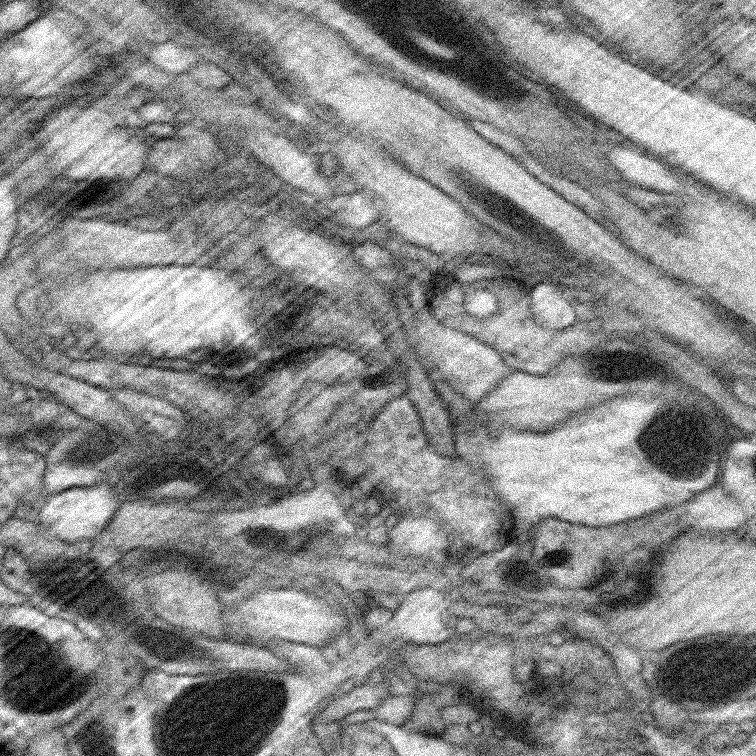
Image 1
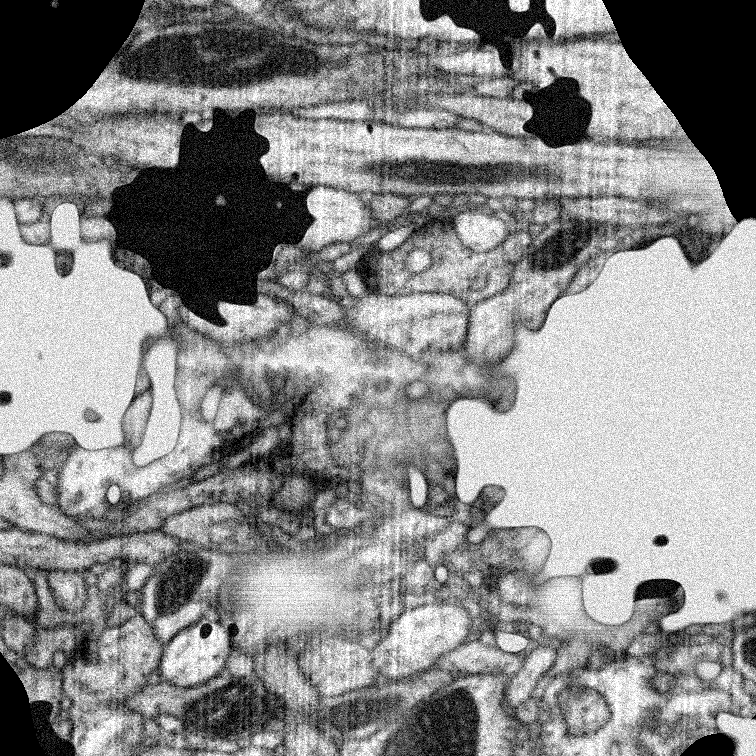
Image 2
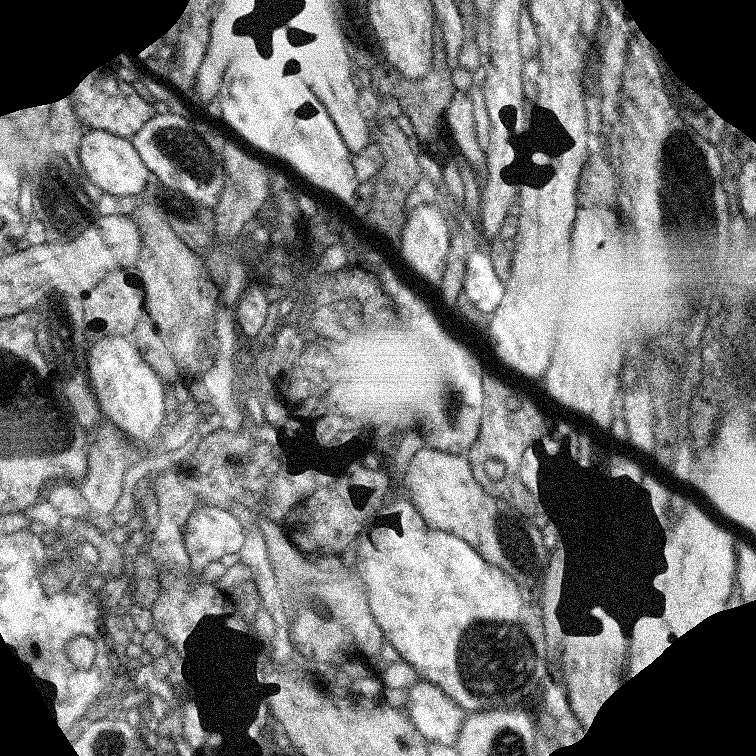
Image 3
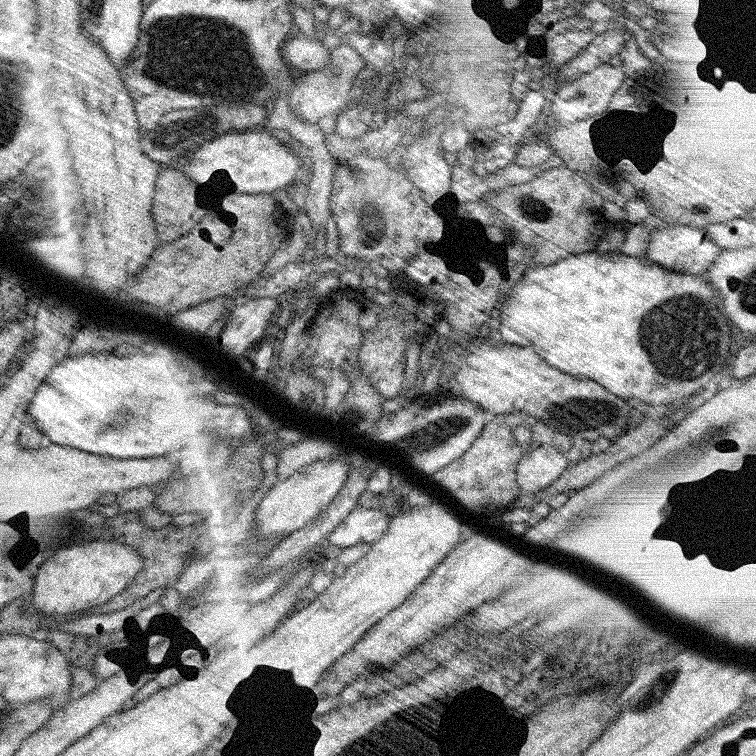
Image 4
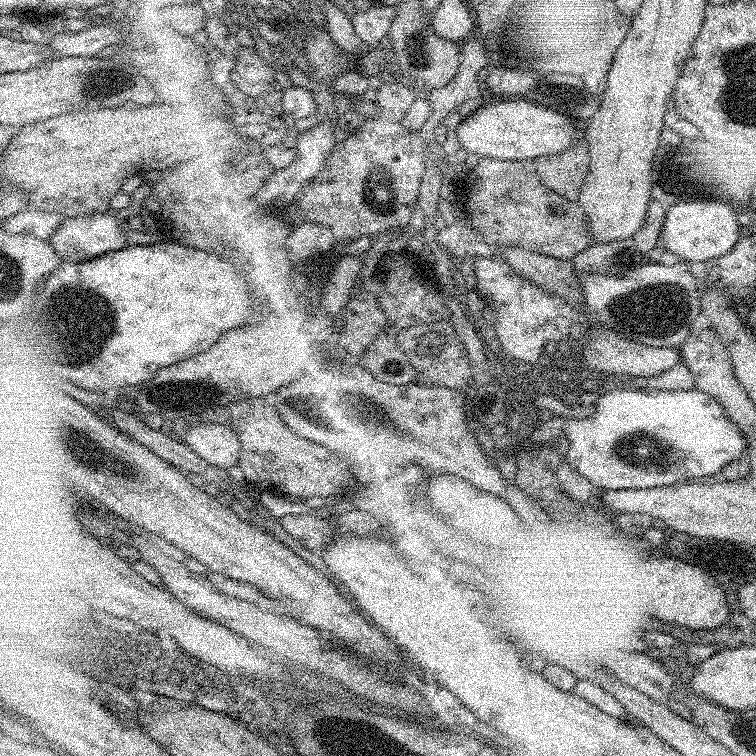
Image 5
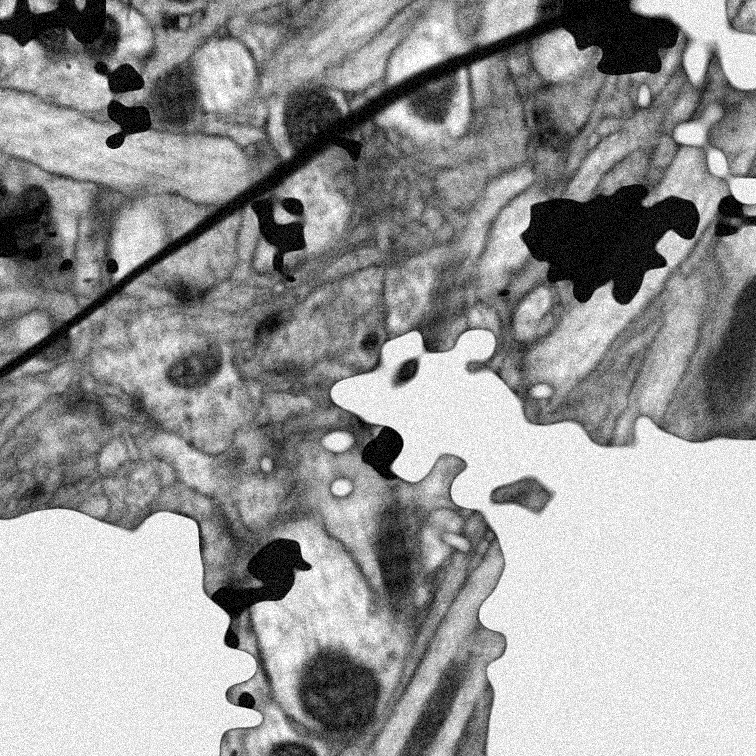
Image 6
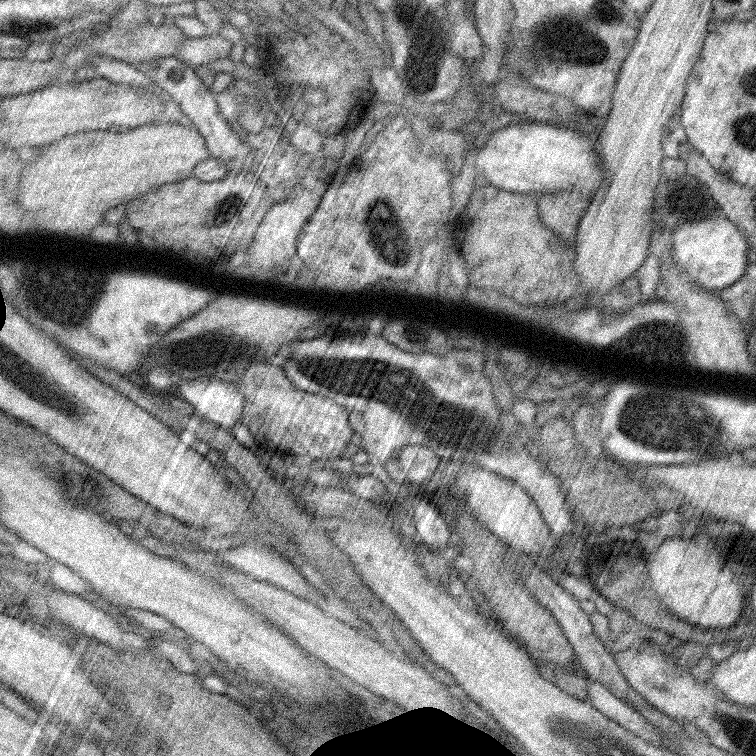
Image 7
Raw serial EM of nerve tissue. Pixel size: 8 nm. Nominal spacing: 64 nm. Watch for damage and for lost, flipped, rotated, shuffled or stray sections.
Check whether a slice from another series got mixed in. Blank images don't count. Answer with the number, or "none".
none

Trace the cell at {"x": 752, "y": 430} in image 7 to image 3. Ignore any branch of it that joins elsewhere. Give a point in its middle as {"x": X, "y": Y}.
{"x": 295, "y": 150}

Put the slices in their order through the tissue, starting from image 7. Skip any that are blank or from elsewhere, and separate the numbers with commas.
7, 6, 5, 4, 3, 2, 1

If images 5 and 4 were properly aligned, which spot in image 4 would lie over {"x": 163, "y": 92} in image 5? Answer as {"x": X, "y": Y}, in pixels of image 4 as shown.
{"x": 601, "y": 101}

